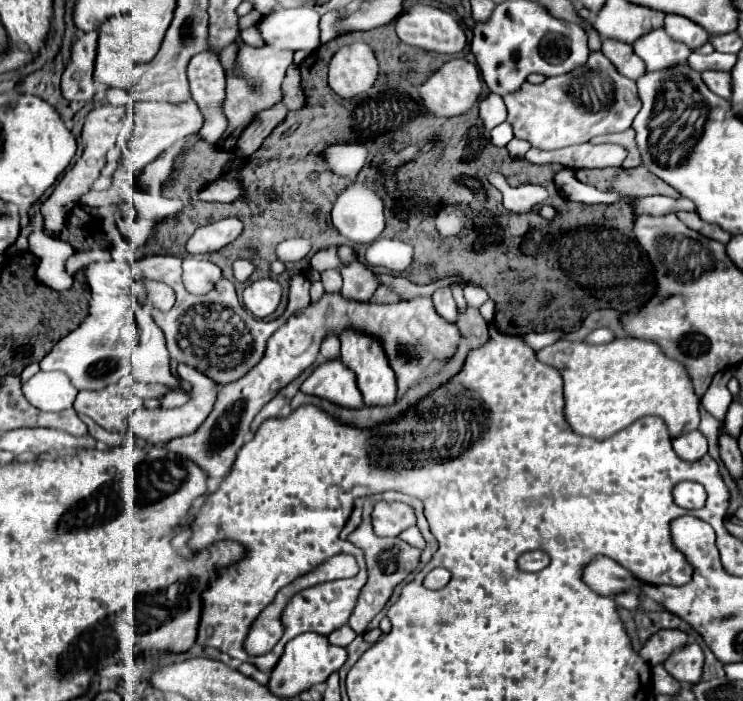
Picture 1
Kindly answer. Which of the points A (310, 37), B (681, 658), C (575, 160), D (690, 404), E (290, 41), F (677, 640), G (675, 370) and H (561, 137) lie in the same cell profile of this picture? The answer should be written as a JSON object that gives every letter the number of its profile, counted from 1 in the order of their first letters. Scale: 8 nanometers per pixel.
{"A":1,"B":2,"C":3,"D":4,"E":1,"F":5,"G":4,"H":6}

